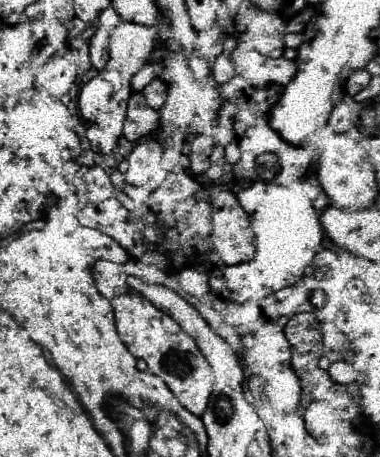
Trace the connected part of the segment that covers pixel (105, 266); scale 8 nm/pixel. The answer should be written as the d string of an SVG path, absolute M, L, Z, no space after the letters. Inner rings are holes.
M94 260L90 266L90 276L94 276L94 286L106 298L114 298L126 290L126 276L120 266L110 260Z

